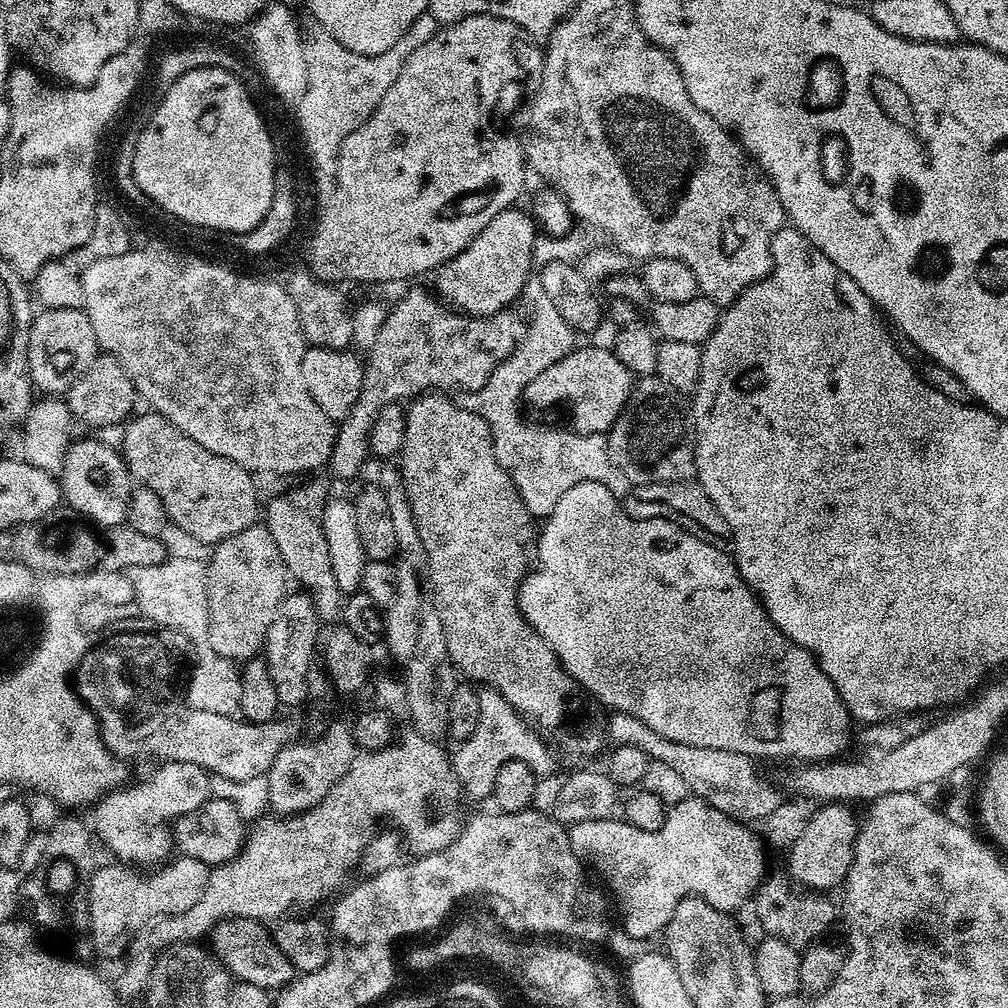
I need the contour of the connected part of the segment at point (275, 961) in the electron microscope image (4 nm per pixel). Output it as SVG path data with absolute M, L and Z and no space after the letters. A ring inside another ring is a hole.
M226 920L216 925L210 933L210 951L220 965L228 971L229 977L242 984L253 984L259 988L279 990L294 979L290 958L278 950L278 942L259 920Z

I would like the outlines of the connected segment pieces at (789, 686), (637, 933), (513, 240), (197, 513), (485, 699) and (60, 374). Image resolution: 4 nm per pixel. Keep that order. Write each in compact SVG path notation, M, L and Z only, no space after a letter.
M582 480L570 486L543 524L544 529L541 532L539 529L534 544L534 567L520 583L520 613L528 619L529 626L539 634L542 642L554 650L558 662L562 662L564 669L579 682L593 701L612 712L640 719L655 733L673 742L741 752L751 758L793 756L796 762L828 762L839 757L836 755L847 746L848 739L851 736L853 739L854 728L852 732L848 708L842 702L834 682L826 678L820 663L809 652L786 638L786 634L774 626L764 607L753 596L748 583L740 576L735 559L725 549L710 546L710 542L702 542L702 538L694 538L694 534L682 530L672 520L657 516L627 516L621 501L600 481Z
M689 798L669 807L666 822L658 830L638 830L638 826L630 826L623 818L609 818L573 824L568 828L568 837L581 861L604 875L603 883L614 900L616 895L620 916L624 919L623 932L636 940L647 941L648 936L667 929L680 900L687 896L701 896L714 910L729 914L736 914L747 900L749 903L755 897L762 883L756 876L756 843L761 837L748 828L751 827L747 823L728 816L706 801Z
M513 206L490 218L488 225L473 238L466 250L462 250L435 273L435 291L449 301L454 300L452 302L467 315L505 311L511 305L508 303L523 290L528 271L534 268L532 251L538 225L527 211L519 212L518 209Z
M144 410L141 416L133 415L123 425L122 440L123 436L124 465L133 481L162 498L169 521L186 535L215 546L230 538L230 534L238 534L238 530L257 523L256 484L247 468L206 450L206 446L194 442L165 416L151 410Z
M484 688L480 692L480 713L478 714L478 730L466 741L468 756L451 757L452 773L456 775L456 783L472 800L487 801L492 795L494 774L506 762L526 762L530 770L536 772L537 777L551 776L557 771L556 760L547 748L545 737L523 716L519 716L502 698L502 694L494 688Z
M81 309L37 311L30 326L28 373L33 385L44 394L64 394L78 377L88 369L98 355L94 326Z

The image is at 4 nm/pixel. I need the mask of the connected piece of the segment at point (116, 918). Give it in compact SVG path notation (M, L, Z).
M181 855L169 859L148 877L139 876L144 874L123 862L111 863L101 868L99 865L88 883L87 935L92 936L92 944L102 959L116 961L125 955L129 940L140 929L166 916L186 914L190 906L198 903L206 890L210 871L210 866L198 862L198 858Z

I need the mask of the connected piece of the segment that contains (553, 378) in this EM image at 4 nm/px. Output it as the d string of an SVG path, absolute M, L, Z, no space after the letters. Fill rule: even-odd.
M577 347L554 366L546 366L538 378L524 387L523 399L536 408L552 408L555 404L568 404L572 411L571 427L578 433L607 433L632 396L634 377L608 348Z

